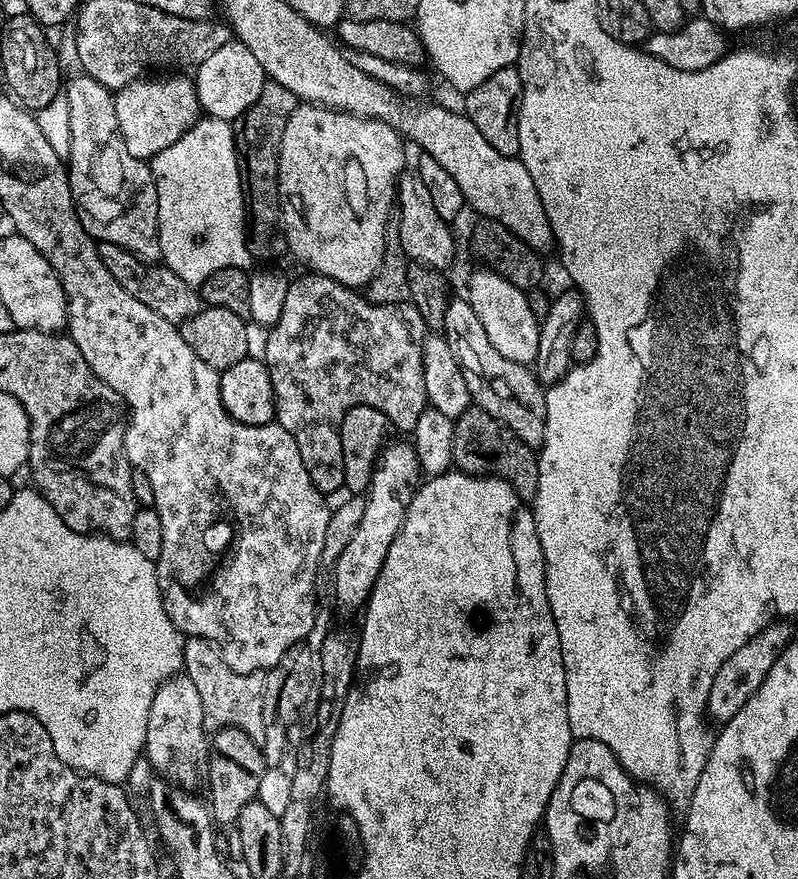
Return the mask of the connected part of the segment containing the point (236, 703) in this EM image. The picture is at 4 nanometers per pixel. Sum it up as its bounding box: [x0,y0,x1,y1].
[182,636,269,745]

